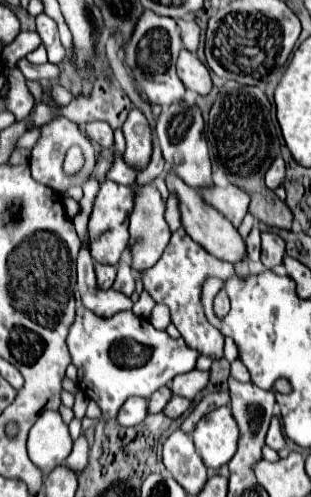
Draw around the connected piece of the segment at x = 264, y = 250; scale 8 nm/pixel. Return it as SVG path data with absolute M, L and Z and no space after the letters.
M261 233L261 261L267 269L283 265L285 241L275 233Z

